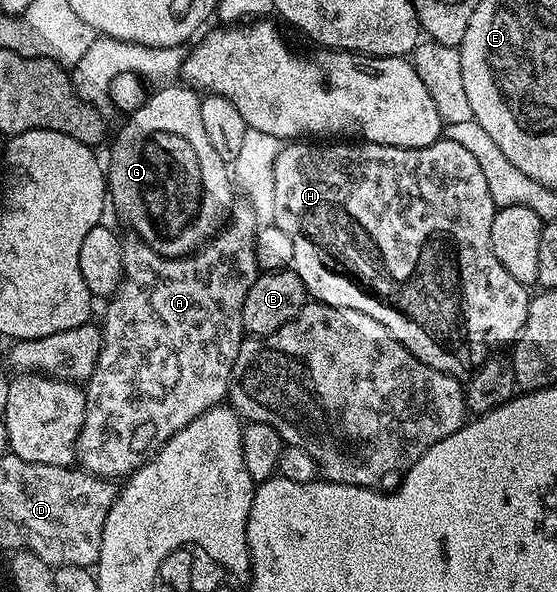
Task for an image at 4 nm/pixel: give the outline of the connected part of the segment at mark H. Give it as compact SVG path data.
M442 137L425 147L391 147L367 141L328 141L323 147L320 143L323 142L285 142L281 146L277 160L274 161L274 197L270 201L271 222L278 229L284 230L294 244L291 270L296 271L298 277L302 277L305 292L317 303L358 309L366 313L366 317L374 317L374 321L386 325L388 332L411 355L418 357L418 361L447 375L463 376L482 366L493 353L515 343L516 338L522 333L522 325L526 325L530 291L525 284L514 281L514 277L506 273L502 261L494 257L494 249L490 245L490 225L494 225L498 208L490 197L490 188L482 174L482 165L478 165L478 157L470 153L470 149L466 149L466 145L462 145L456 137Z

